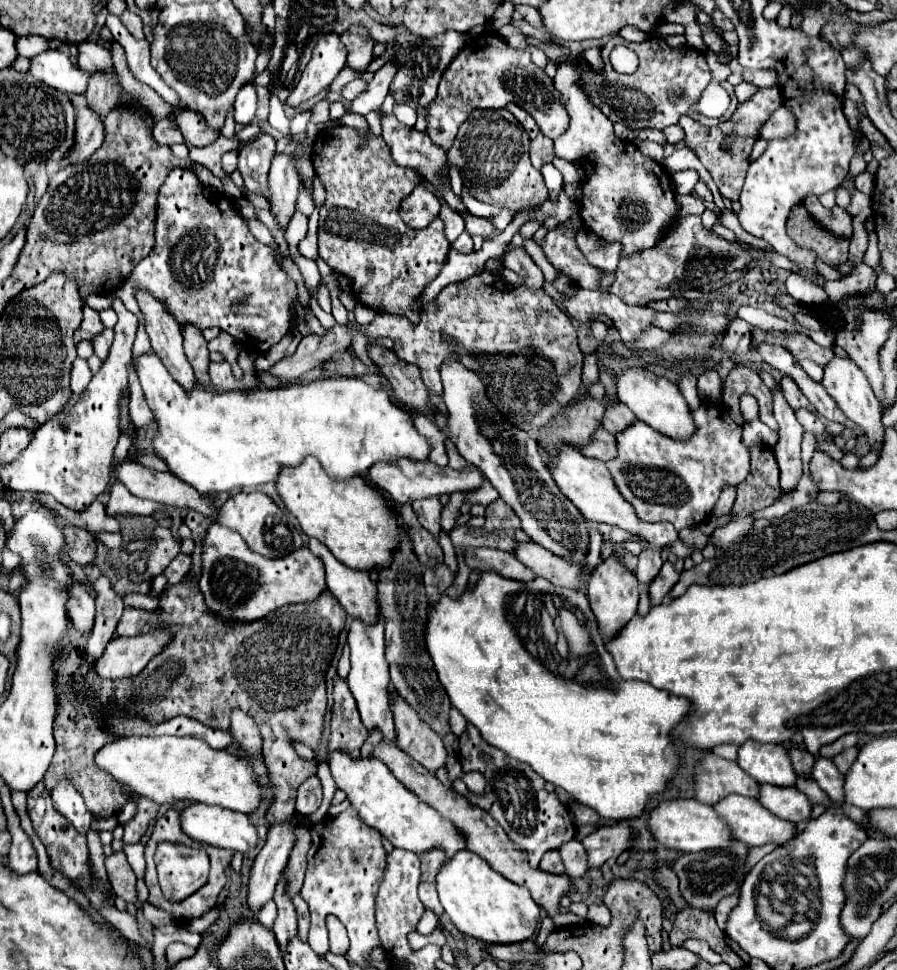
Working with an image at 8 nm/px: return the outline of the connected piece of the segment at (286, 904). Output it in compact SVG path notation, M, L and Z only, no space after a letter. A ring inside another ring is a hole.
M283 876L279 880L279 884L277 884L277 892L275 892L273 900L275 900L277 910L279 910L273 932L275 932L275 938L277 938L277 944L279 944L281 952L285 952L289 942L297 936L297 918L295 918L293 902L285 896L285 880L283 880Z

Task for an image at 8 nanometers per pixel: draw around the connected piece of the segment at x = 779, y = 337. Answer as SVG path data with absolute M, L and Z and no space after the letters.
M753 328L753 342L759 342L759 340L767 340L767 342L775 342L779 346L785 346L797 360L803 360L803 358L809 358L821 366L825 366L831 358L833 358L833 352L831 348L823 348L819 344L815 344L809 336L805 334L779 334L779 332L761 332L757 328Z

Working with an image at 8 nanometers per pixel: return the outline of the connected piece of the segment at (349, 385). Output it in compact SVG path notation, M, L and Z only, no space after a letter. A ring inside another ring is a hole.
M147 352L136 360L136 372L157 420L157 434L151 442L157 456L167 464L173 476L205 496L275 482L281 466L297 466L305 456L315 456L323 470L339 480L365 474L373 462L395 458L427 460L429 456L429 442L415 430L413 414L391 402L383 388L373 388L359 378L321 378L279 388L261 386L253 392L209 392L195 386L189 392L171 378L155 352Z

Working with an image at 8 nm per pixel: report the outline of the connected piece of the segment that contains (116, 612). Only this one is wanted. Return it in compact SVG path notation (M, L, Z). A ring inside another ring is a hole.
M99 576L95 580L95 590L97 590L97 618L95 618L95 628L91 632L91 638L87 642L87 648L83 652L83 660L87 664L93 664L113 638L115 626L123 614L123 598L113 590L111 582L107 576Z

